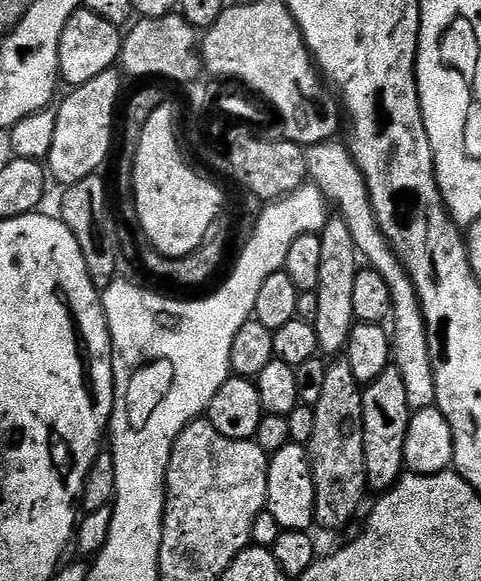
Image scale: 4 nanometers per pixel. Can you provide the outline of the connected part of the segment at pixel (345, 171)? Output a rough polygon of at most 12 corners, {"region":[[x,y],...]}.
{"region":[[337,139],[306,148],[306,174],[392,294],[392,364],[408,406],[435,407],[426,319],[410,275]]}

